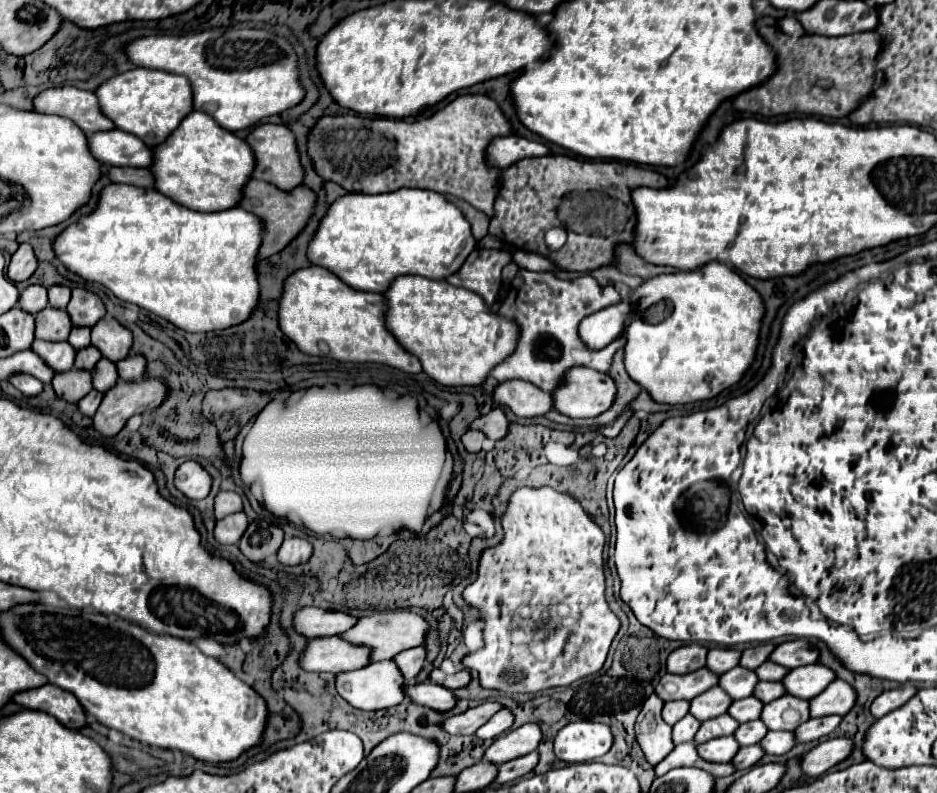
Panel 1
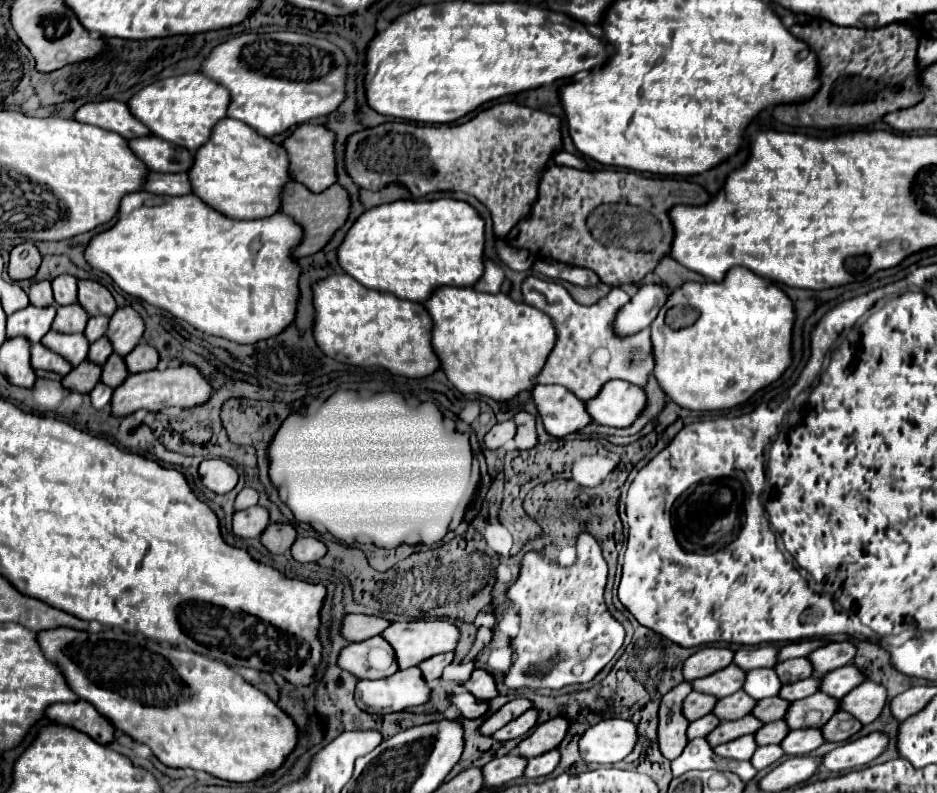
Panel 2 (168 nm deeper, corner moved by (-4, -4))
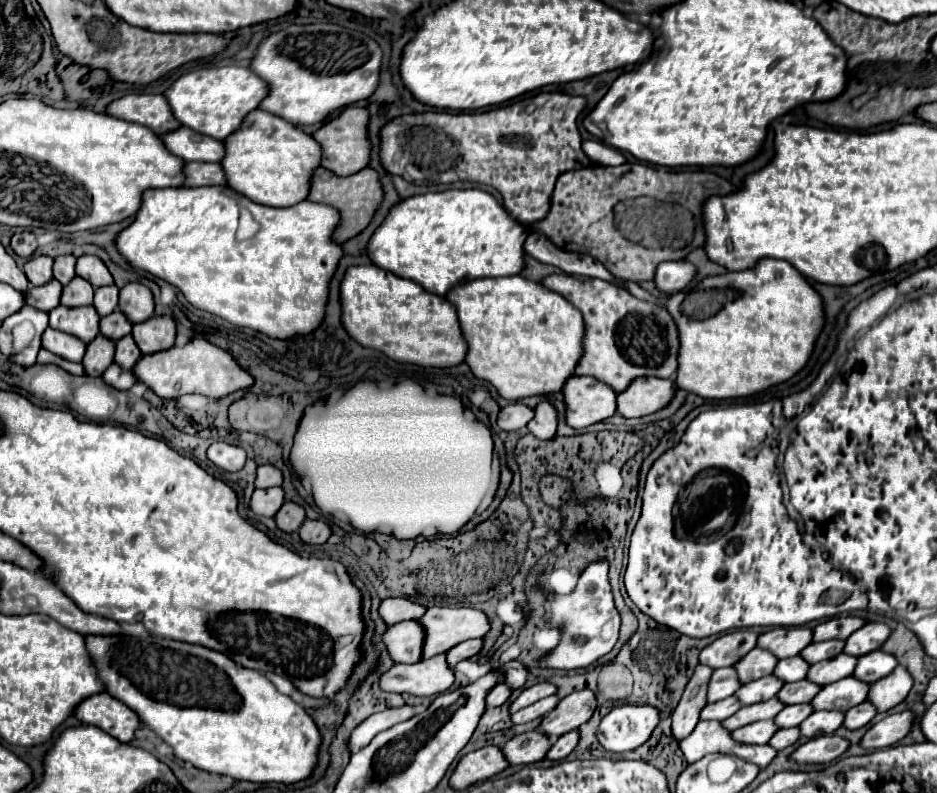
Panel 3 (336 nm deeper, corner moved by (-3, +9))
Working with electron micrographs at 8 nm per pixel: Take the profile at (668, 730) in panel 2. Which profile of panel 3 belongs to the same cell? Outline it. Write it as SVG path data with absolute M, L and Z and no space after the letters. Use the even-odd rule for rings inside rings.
M697 666L691 680L687 682L677 708L671 714L671 734L677 740L687 738L695 724L699 722L699 710L707 704L705 692L707 692L707 678L711 678L711 668Z

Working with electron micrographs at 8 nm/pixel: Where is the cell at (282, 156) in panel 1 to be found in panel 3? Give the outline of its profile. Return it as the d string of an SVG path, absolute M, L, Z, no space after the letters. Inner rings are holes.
M349 106L349 108L343 108L331 120L323 122L323 126L311 134L315 138L315 142L321 146L321 166L323 168L335 172L337 176L349 176L367 166L367 162L369 162L367 120L369 120L369 114L365 108Z

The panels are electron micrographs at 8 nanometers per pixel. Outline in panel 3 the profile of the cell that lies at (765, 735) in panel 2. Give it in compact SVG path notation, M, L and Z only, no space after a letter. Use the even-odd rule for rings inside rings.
M793 704L793 706L785 706L775 718L773 722L779 728L791 728L791 726L799 726L799 722L803 722L803 718L807 718L807 714L811 714L811 706L809 704Z

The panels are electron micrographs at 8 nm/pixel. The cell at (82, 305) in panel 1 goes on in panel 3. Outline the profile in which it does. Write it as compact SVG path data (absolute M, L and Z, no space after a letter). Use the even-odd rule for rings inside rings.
M81 256L77 258L77 276L91 282L93 288L113 286L113 276L109 274L107 266L97 256Z

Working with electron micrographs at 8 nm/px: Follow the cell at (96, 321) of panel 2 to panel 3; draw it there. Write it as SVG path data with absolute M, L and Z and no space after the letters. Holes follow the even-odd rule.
M103 286L99 290L95 290L95 310L99 316L107 316L117 308L117 300L119 300L119 288L117 286Z

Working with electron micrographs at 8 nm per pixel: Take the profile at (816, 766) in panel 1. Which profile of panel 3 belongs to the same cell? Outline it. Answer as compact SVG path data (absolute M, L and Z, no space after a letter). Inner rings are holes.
M909 710L885 716L883 720L879 720L877 724L873 724L867 730L867 734L861 738L859 744L861 744L861 748L893 746L895 742L899 742L909 732L911 722L913 722L913 714Z

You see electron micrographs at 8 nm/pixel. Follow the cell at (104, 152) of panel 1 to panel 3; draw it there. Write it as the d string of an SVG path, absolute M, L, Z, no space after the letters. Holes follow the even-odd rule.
M177 128L161 136L165 148L183 158L185 162L201 160L201 162L219 162L223 158L223 142L215 138L207 138L203 134L195 134L193 130Z

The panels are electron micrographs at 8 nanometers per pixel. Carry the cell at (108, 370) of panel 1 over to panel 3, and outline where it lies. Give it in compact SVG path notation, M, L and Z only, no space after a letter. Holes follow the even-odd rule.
M123 336L121 340L115 342L115 364L121 366L123 370L131 370L139 356L141 356L141 352L135 346L133 336Z

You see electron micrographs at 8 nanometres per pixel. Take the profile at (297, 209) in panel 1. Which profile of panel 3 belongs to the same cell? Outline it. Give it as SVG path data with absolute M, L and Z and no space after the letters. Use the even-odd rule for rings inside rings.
M319 168L311 176L311 188L309 188L309 196L307 196L307 200L333 206L339 212L339 224L333 232L335 242L345 242L351 236L359 234L369 224L369 220L371 220L375 208L379 206L381 198L383 198L383 190L379 186L377 172L371 170L371 168L363 168L357 174L351 174L351 176L345 176L345 178L335 176L325 168Z

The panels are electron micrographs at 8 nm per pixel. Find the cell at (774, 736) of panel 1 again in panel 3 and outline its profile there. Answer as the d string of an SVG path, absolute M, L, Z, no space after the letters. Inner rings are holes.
M823 710L823 712L813 712L811 716L807 716L799 724L799 730L801 730L803 738L811 740L811 738L817 738L817 736L835 732L841 724L843 724L843 712L837 712L837 710L827 712L827 710Z

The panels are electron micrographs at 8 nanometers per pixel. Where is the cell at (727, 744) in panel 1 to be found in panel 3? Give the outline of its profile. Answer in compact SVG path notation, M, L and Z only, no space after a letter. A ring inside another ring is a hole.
M765 720L765 722L753 722L753 724L747 724L743 728L737 728L731 732L731 738L735 742L741 742L741 744L767 744L771 734L775 734L775 724L773 720Z

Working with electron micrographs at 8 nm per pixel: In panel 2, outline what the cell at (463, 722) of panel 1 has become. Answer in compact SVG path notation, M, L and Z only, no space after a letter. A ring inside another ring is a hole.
M524 697L512 699L512 701L508 701L500 711L492 713L492 715L484 721L484 725L480 727L480 733L482 733L482 735L492 735L494 731L498 731L500 727L508 725L512 719L520 717L524 711L528 711L528 709L532 709L532 707L534 707L534 703L532 703L530 699L524 699Z

